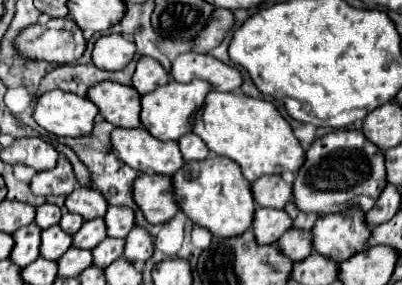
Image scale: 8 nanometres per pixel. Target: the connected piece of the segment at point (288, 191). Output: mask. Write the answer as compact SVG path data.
M270 174L252 184L252 194L258 206L284 208L292 200L292 184L284 182L278 174Z

